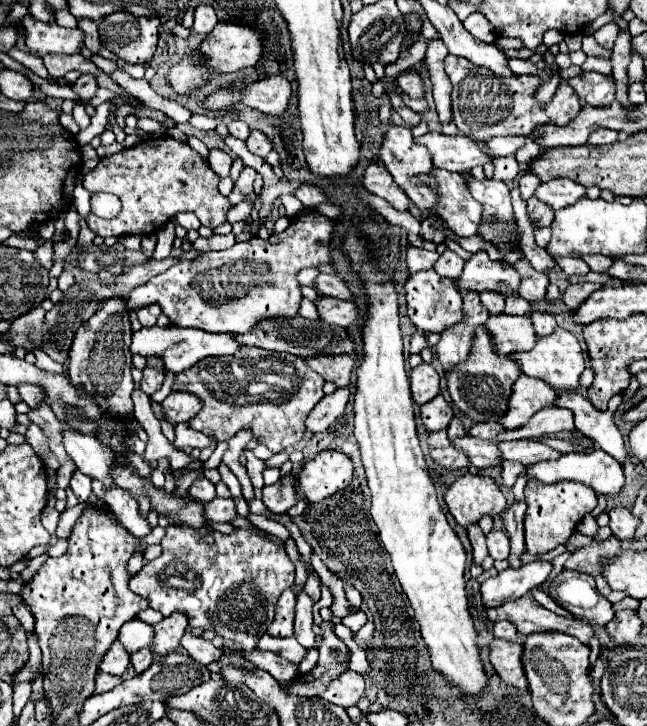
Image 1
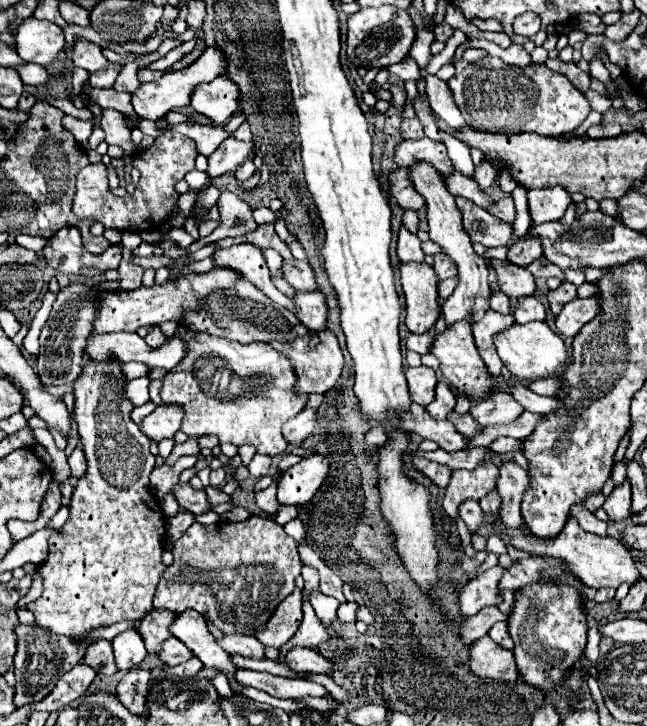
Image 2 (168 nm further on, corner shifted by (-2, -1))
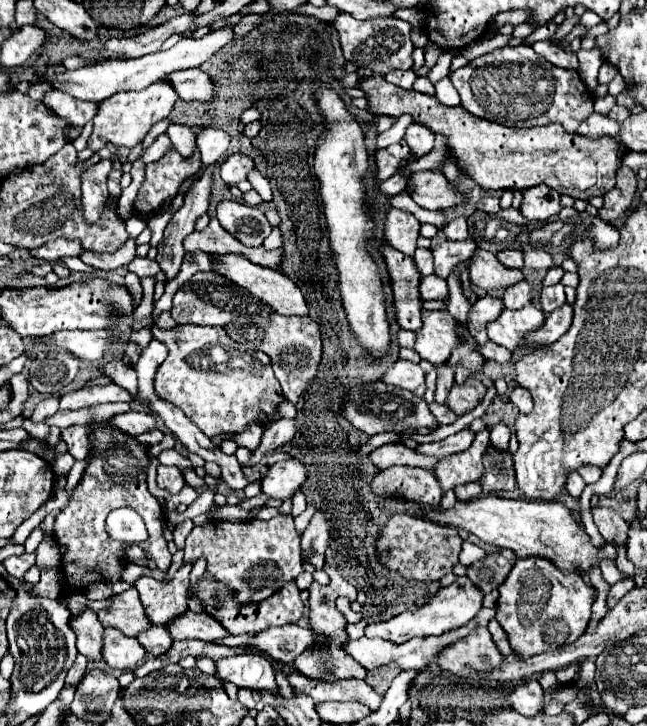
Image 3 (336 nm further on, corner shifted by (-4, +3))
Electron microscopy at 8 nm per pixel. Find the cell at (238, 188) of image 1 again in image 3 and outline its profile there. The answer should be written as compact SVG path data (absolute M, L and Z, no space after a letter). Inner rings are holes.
M234 153L230 155L222 165L220 165L220 175L224 179L226 185L234 187L240 181L248 179L248 173L254 169L254 161L248 155L242 153Z

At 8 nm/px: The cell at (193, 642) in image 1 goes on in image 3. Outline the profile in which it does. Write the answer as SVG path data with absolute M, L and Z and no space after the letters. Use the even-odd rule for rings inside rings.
M156 625L150 627L146 633L142 633L142 637L136 637L136 639L154 657L160 657L160 655L168 653L170 647L172 647L172 643L174 643L172 637L170 637L170 633L168 633L168 629L162 629L162 627L156 627Z

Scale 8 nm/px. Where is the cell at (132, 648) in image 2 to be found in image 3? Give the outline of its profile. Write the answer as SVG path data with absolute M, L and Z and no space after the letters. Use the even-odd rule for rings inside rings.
M106 629L104 633L104 661L112 669L134 671L146 659L144 647L134 637L126 637L118 629Z

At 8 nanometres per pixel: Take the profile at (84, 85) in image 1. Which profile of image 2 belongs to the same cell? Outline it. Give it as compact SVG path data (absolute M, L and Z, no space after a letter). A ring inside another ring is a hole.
M110 63L110 65L106 65L104 69L100 69L100 71L90 75L90 85L92 87L112 87L122 67L124 67L122 63Z

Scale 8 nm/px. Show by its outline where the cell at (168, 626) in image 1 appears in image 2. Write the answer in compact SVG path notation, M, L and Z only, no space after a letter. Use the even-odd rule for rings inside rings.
M152 609L152 613L146 613L144 619L134 623L134 629L140 633L148 653L156 653L160 645L170 637L170 623L174 621L172 611L162 611L162 609Z

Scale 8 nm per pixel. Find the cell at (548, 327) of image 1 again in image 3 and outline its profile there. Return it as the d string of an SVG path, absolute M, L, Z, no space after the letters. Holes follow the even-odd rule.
M522 281L522 285L514 285L514 289L504 291L504 305L508 309L520 309L528 303L532 303L532 293L526 281Z

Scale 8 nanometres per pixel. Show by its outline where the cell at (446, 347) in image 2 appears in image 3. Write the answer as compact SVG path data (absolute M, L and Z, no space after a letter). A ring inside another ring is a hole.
M422 311L422 321L424 327L416 331L414 349L422 359L440 367L450 359L452 349L462 343L458 325L448 311Z

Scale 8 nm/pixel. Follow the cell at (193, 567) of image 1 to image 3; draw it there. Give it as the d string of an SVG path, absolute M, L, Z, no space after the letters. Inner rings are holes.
M278 515L268 521L250 519L250 521L206 521L204 525L196 525L192 533L186 537L184 545L184 563L196 563L200 557L208 561L206 571L218 581L224 583L228 589L232 589L232 597L238 603L260 603L268 597L272 597L278 589L282 589L286 583L294 581L296 575L300 575L302 569L302 555L300 555L300 535L294 527L294 519L290 515Z

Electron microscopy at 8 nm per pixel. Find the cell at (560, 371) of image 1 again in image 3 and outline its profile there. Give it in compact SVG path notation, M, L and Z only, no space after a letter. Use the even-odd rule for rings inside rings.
M526 305L526 309L516 311L504 309L496 321L486 325L486 329L490 341L514 353L518 349L526 349L528 347L526 335L540 329L542 325L544 325L544 313L534 305Z

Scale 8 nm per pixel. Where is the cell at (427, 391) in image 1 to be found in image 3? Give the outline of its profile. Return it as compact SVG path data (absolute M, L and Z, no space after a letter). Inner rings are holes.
M398 359L382 377L384 383L396 385L400 389L406 389L410 393L414 393L416 397L422 397L426 391L426 383L424 383L426 373L420 369L420 365L414 365L410 361L402 361Z

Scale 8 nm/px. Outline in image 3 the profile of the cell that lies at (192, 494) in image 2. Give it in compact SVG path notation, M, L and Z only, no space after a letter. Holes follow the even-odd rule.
M158 465L158 487L168 493L180 493L186 487L186 479L178 467L164 467Z

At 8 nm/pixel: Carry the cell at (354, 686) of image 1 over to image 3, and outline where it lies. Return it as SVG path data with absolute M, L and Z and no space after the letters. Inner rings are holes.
M236 655L216 661L216 675L238 687L252 691L272 691L278 693L280 687L274 677L272 665L264 657Z

